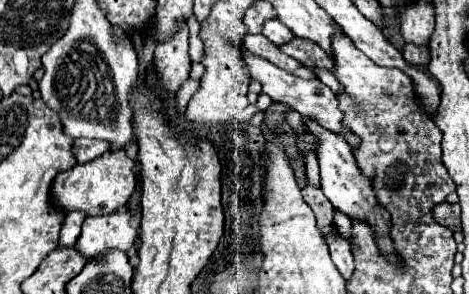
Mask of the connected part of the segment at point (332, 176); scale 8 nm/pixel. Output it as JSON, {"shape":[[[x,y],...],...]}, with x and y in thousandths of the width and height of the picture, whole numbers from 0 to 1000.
{"shape":[[[650,398],[650,425],[655,425],[659,452],[667,452],[667,466],[676,473],[676,541],[680,541],[680,568],[684,568],[684,643],[689,643],[693,670],[723,718],[731,718],[740,738],[783,745],[791,759],[791,772],[800,779],[804,833],[808,833],[812,861],[834,867],[838,827],[829,813],[829,724],[817,704],[808,711],[795,643],[791,643],[791,622],[778,595],[770,595],[744,493],[736,493],[736,473],[719,466],[719,452],[701,452],[701,439],[684,439],[684,425],[676,425],[676,412],[667,412],[667,398]]]}

